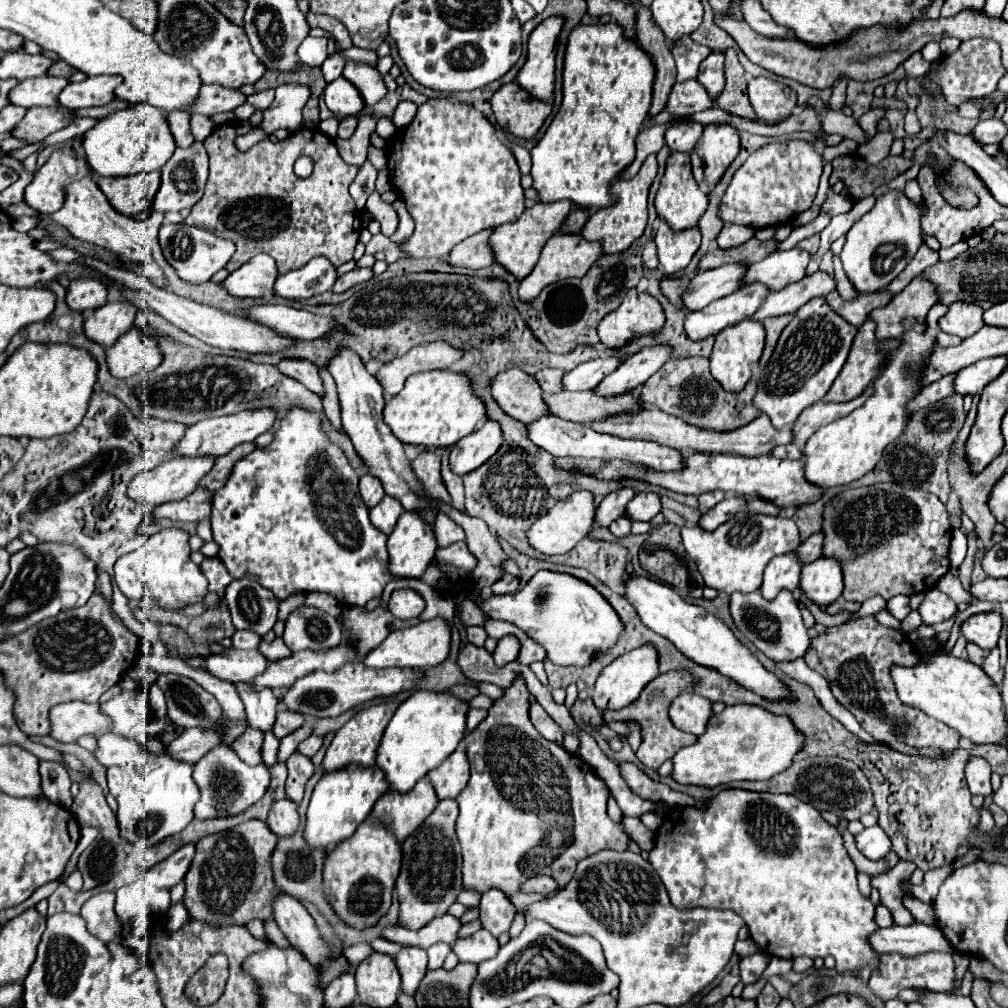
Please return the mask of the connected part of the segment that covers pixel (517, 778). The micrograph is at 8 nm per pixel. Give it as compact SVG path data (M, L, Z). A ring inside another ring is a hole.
M515 680L515 686L505 690L505 696L495 700L489 708L489 716L463 738L467 756L471 762L471 778L465 790L457 796L459 804L459 820L457 820L457 838L463 850L463 888L485 894L489 888L501 890L505 896L513 896L519 886L539 874L551 876L563 888L573 878L575 866L601 850L617 850L623 852L629 848L629 836L623 826L613 822L607 816L607 798L609 790L601 778L591 770L589 764L579 760L575 754L571 756L565 748L555 742L545 740L529 722L529 696L527 688L523 688L523 680ZM543 820L549 824L549 840L547 828L543 828Z

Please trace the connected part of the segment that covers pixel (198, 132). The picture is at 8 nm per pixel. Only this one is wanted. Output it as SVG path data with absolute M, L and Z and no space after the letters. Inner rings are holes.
M191 114L191 130L193 130L195 140L203 142L215 130L215 124L203 114Z

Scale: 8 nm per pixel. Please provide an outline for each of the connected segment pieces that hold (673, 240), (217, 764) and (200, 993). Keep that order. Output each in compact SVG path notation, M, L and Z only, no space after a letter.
M661 220L655 244L659 250L659 264L665 274L677 274L681 272L697 252L701 244L701 232L699 228L687 228L687 230L673 230L665 220Z
M219 744L211 748L195 766L193 766L193 780L199 786L201 798L195 804L195 818L209 820L209 818L221 818L221 816L237 816L245 812L249 806L261 800L261 796L267 792L271 774L267 766L247 766L237 756L235 750L231 750L225 744Z
M223 952L209 956L205 966L189 980L187 998L199 1006L213 1004L223 994L227 976L229 976L227 956Z

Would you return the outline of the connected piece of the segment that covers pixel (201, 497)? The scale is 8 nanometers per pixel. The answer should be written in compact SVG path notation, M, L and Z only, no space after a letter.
M197 488L195 492L191 492L183 500L161 504L153 510L153 520L141 522L137 532L145 534L149 524L153 524L157 520L171 520L171 522L183 522L183 524L199 522L211 514L211 496L213 496L211 492L203 492L201 488Z

